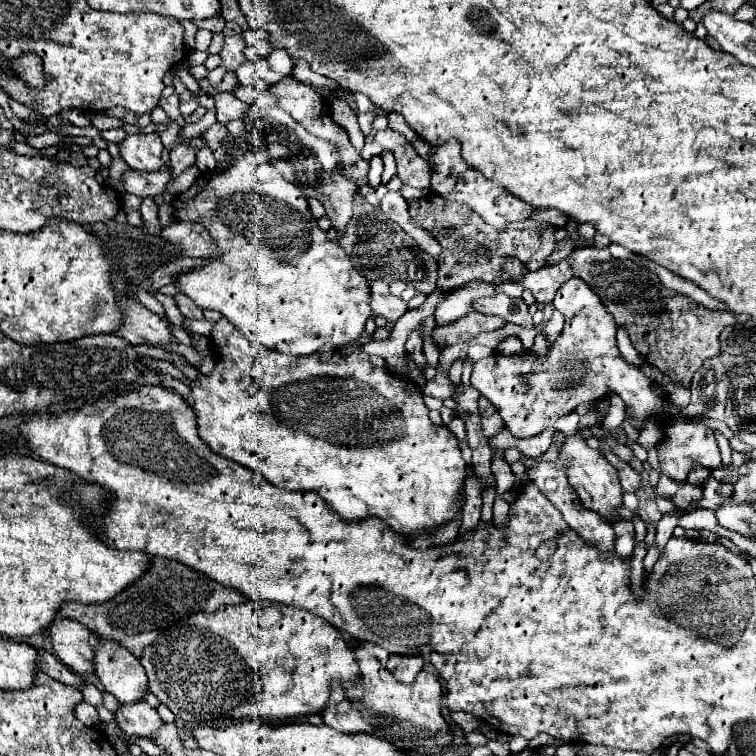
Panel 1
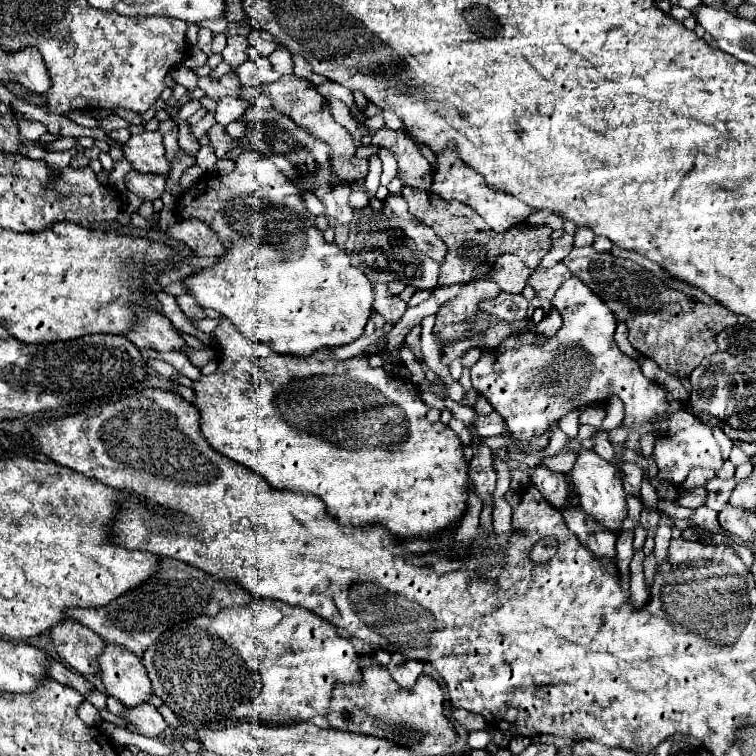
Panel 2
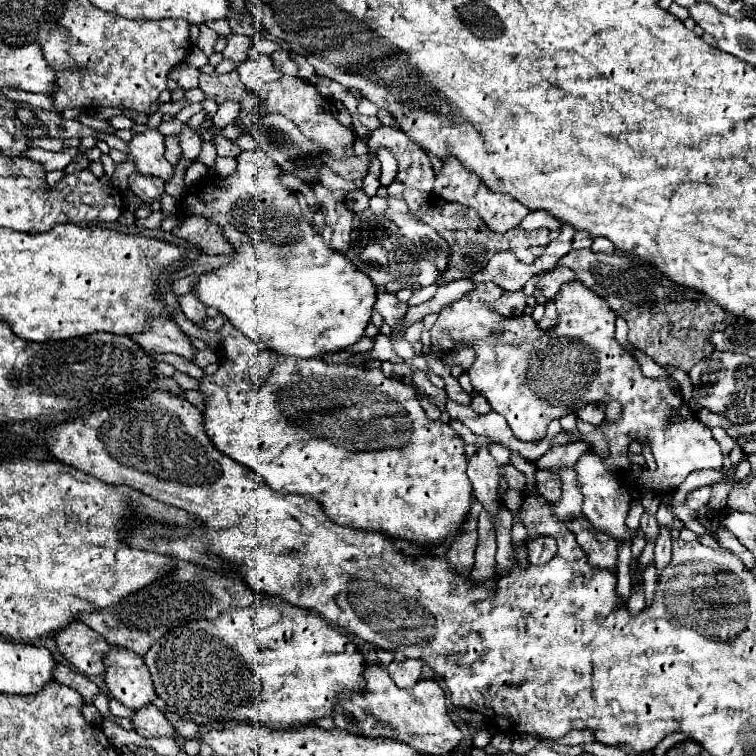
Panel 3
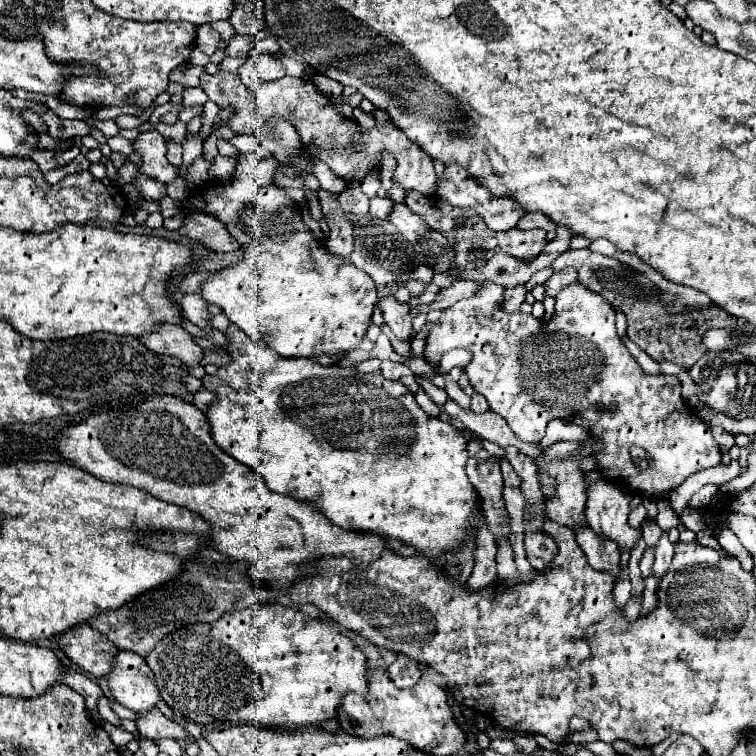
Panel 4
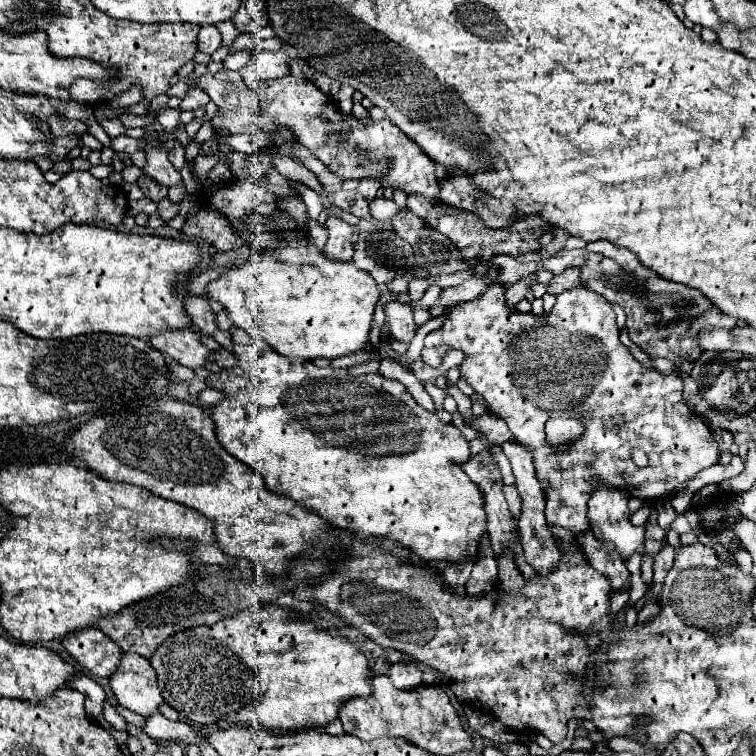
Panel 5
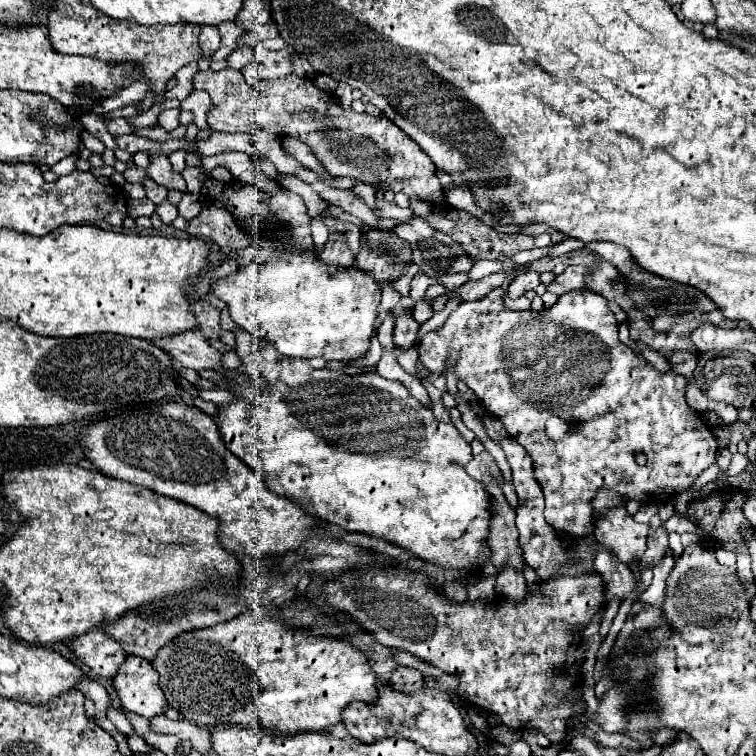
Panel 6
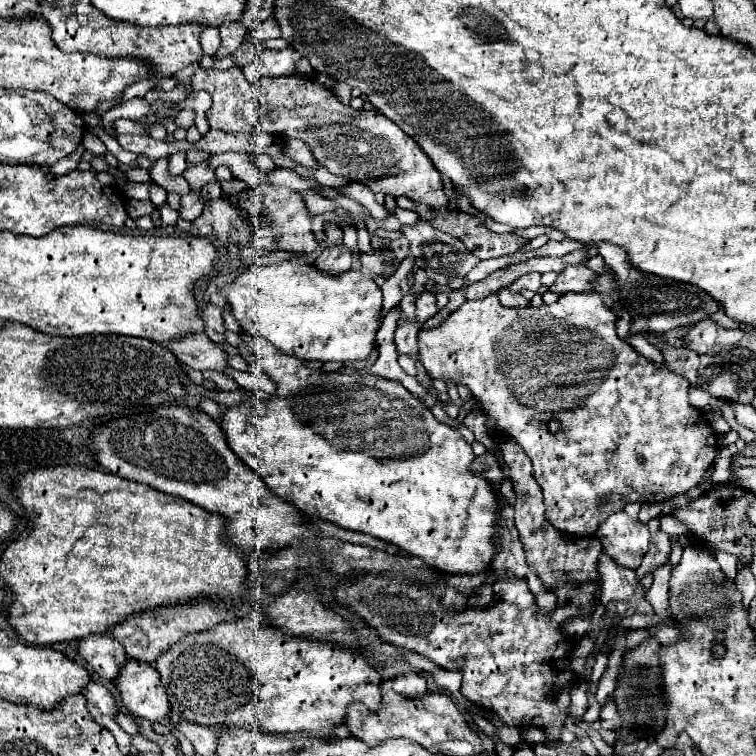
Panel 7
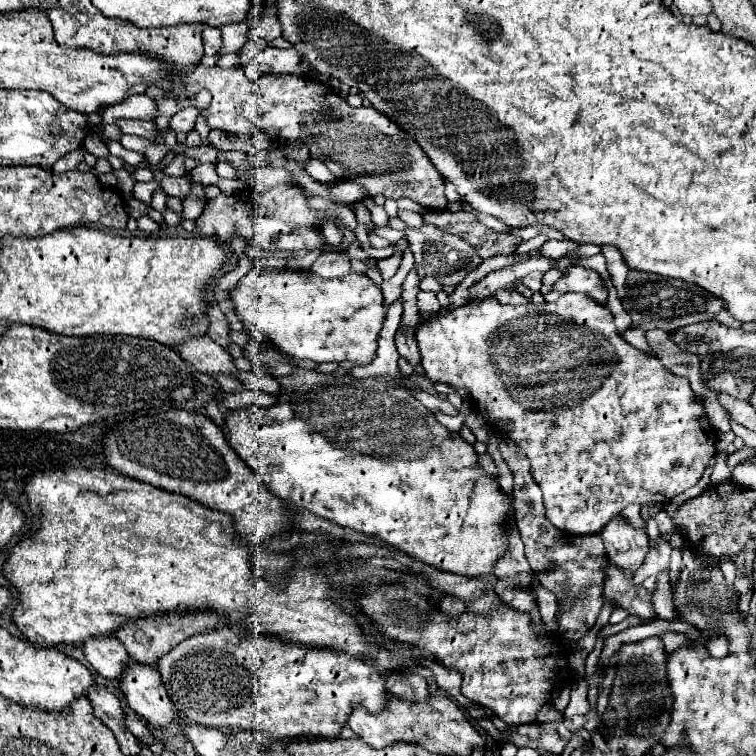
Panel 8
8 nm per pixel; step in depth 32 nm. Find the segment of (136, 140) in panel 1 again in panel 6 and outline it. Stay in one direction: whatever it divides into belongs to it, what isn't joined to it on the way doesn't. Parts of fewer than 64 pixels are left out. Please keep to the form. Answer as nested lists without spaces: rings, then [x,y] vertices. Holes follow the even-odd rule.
[[[154,156],[154,158],[150,158],[150,166],[148,166],[146,172],[148,172],[148,176],[156,184],[160,184],[160,186],[164,186],[168,190],[178,190],[182,194],[188,192],[182,174],[174,174],[172,172],[172,166],[168,162],[168,156]]]

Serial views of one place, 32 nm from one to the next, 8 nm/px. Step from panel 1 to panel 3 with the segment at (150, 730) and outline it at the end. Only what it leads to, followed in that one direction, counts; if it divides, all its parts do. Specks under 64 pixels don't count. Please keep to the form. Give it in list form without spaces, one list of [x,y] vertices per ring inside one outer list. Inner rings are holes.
[[[146,706],[138,712],[134,712],[132,722],[134,722],[134,730],[144,738],[168,736],[168,738],[182,740],[182,734],[178,732],[178,728],[174,724],[170,724],[168,718],[156,706]]]

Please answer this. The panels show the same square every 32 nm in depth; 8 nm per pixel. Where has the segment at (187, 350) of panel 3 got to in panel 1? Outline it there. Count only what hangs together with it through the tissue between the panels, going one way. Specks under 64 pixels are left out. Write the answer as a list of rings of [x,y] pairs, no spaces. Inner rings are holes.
[[[124,300],[122,308],[126,310],[126,320],[124,328],[120,328],[118,334],[126,338],[130,344],[148,344],[160,350],[164,350],[168,344],[178,344],[174,334],[170,332],[166,318],[150,312],[136,300]]]

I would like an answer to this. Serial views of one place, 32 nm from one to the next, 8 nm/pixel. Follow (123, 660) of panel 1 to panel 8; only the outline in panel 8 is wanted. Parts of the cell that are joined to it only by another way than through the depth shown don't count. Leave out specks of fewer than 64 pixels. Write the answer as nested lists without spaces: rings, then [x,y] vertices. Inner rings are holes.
[[[134,662],[122,676],[122,692],[130,708],[150,726],[168,728],[170,724],[180,722],[162,678],[154,668]]]

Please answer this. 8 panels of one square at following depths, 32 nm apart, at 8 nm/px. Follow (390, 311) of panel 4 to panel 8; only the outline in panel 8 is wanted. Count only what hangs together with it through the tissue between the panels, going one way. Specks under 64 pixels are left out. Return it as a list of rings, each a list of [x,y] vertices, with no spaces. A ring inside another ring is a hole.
[[[398,330],[396,332],[396,346],[398,346],[398,352],[402,358],[408,360],[408,364],[414,368],[416,374],[418,372],[418,366],[420,366],[420,352],[418,352],[418,344],[414,340],[414,330]]]

